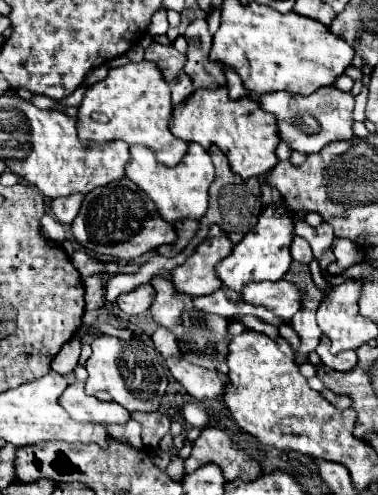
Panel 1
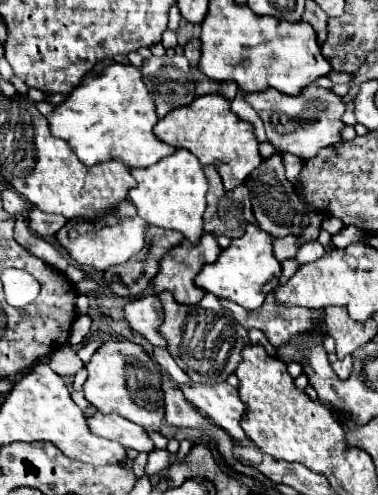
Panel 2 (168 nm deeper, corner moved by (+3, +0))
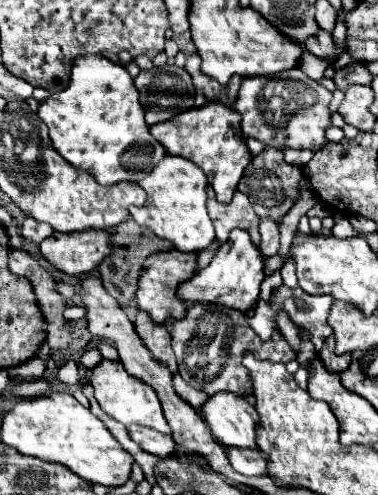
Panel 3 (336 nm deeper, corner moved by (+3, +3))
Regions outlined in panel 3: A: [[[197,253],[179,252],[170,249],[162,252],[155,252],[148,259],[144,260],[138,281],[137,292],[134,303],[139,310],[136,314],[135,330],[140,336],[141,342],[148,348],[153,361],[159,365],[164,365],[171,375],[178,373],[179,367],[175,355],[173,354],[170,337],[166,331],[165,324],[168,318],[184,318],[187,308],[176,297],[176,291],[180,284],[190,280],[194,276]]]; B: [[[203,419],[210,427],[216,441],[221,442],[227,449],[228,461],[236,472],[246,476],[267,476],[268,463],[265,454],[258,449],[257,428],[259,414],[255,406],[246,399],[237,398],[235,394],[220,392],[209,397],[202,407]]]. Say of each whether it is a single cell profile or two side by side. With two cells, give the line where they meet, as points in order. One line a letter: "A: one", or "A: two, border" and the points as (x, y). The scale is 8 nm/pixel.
A: two, border (139, 311), (144, 312), (157, 324), (164, 325)
B: two, border (227, 449), (230, 446), (257, 449)

